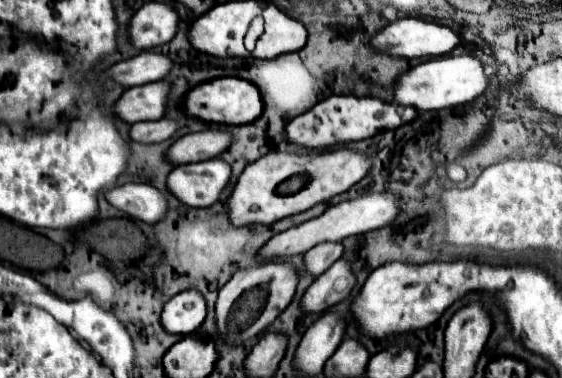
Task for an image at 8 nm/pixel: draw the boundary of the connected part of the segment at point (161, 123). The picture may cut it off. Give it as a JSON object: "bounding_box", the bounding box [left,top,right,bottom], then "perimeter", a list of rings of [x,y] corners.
{"bounding_box":[130,118,178,142],"perimeter":[[[162,118],[154,122],[136,122],[130,128],[130,136],[136,142],[164,142],[178,132],[178,124],[174,120]]]}

